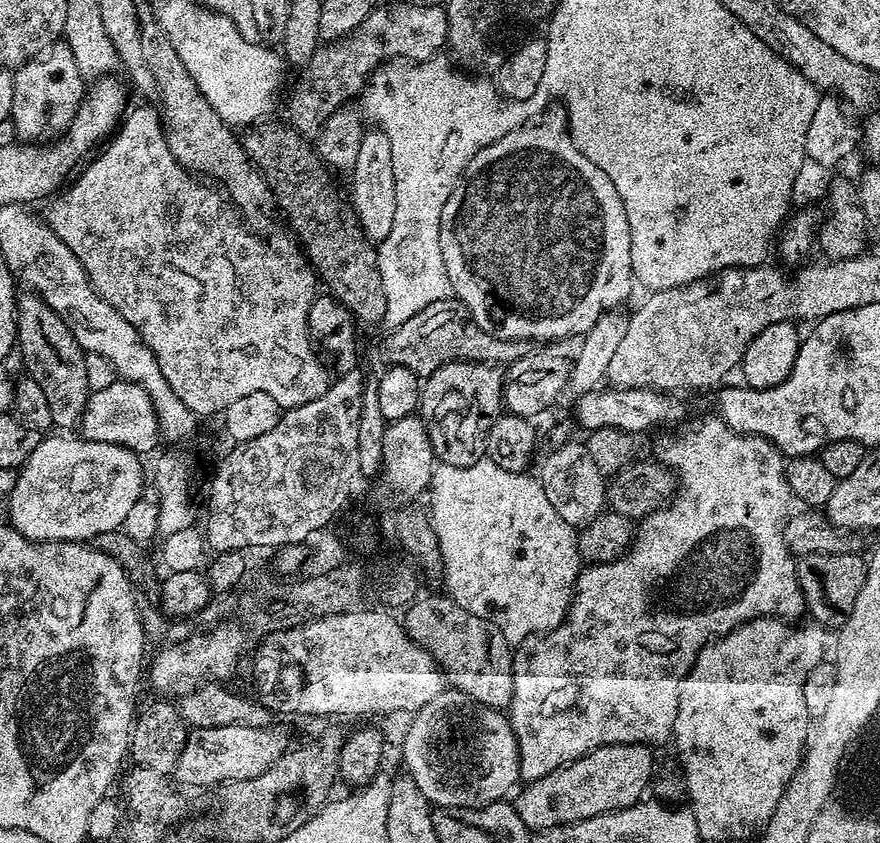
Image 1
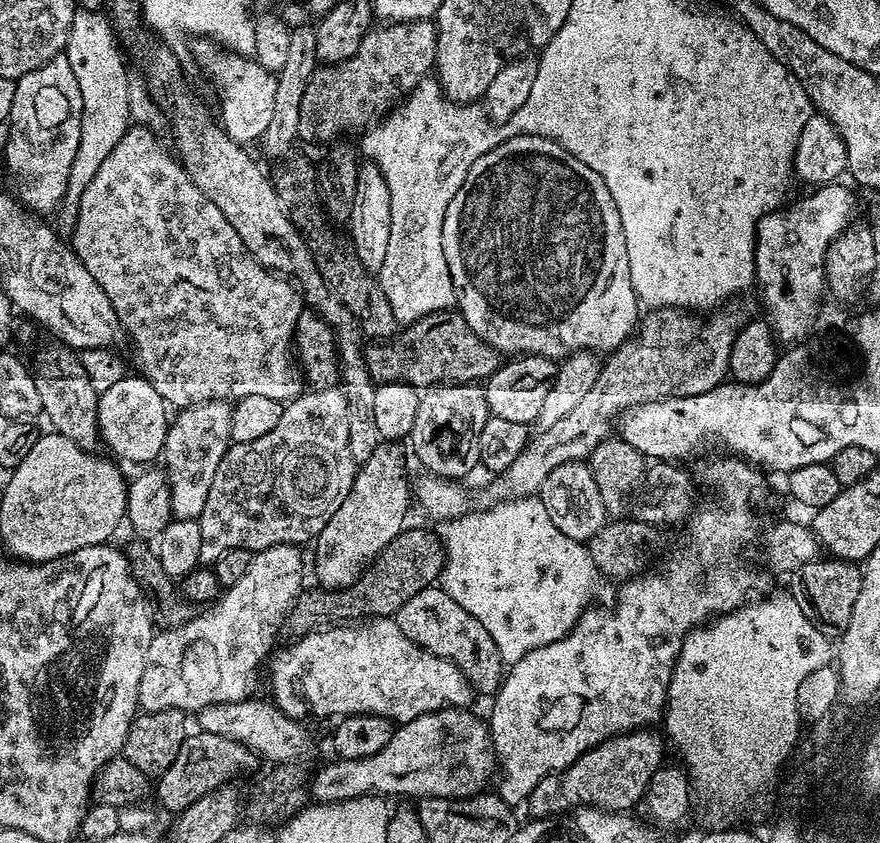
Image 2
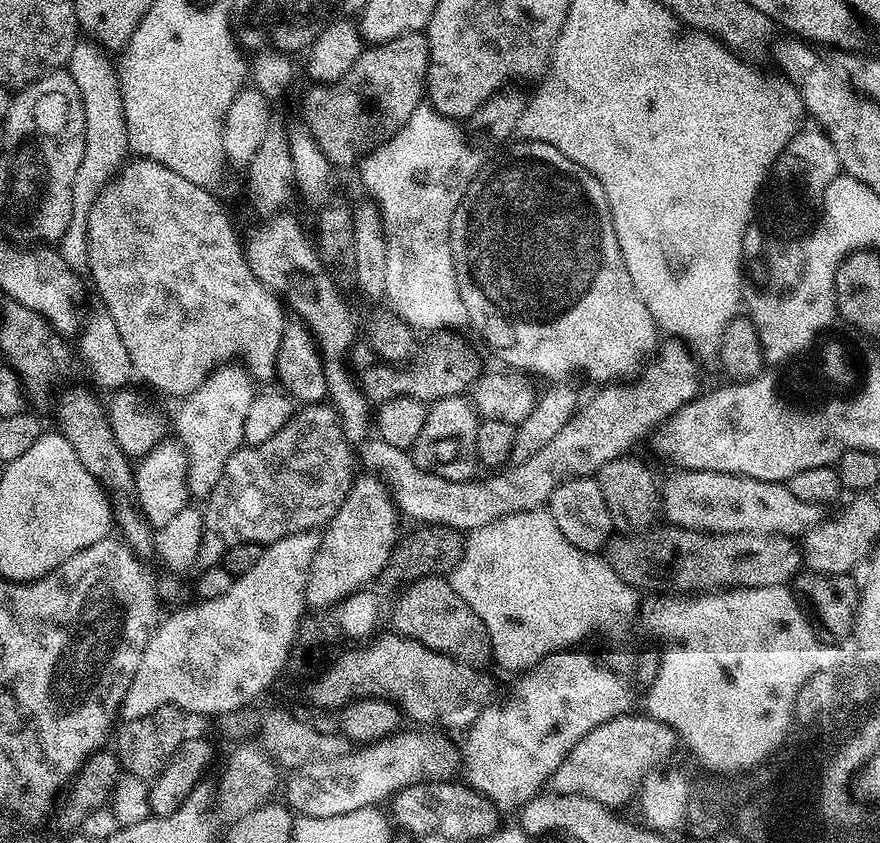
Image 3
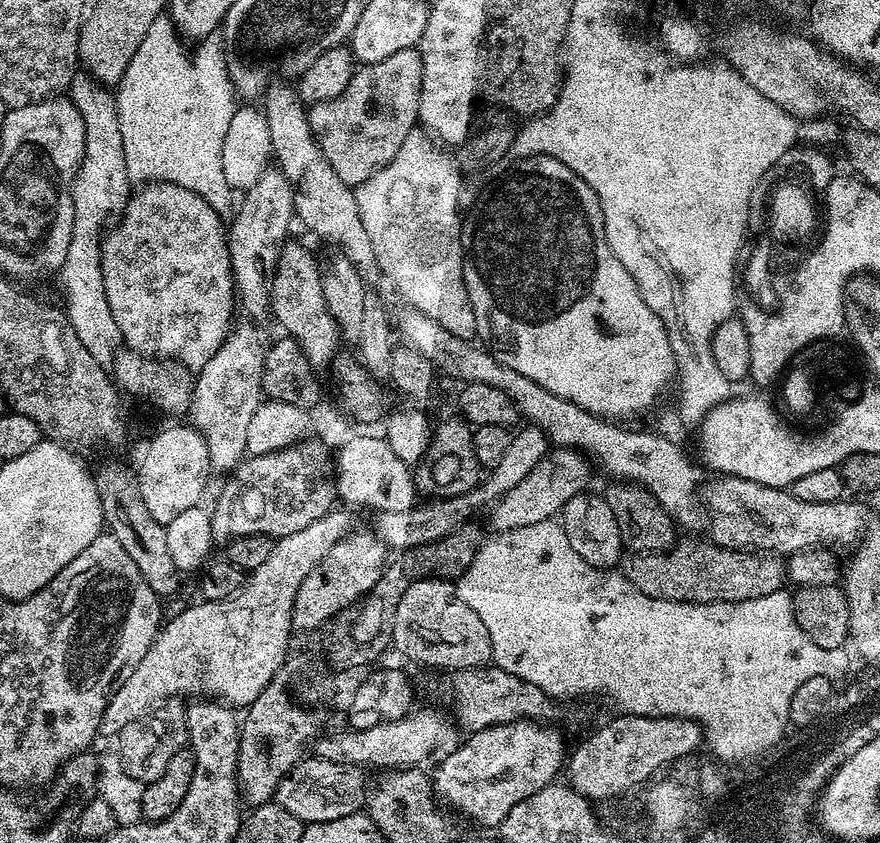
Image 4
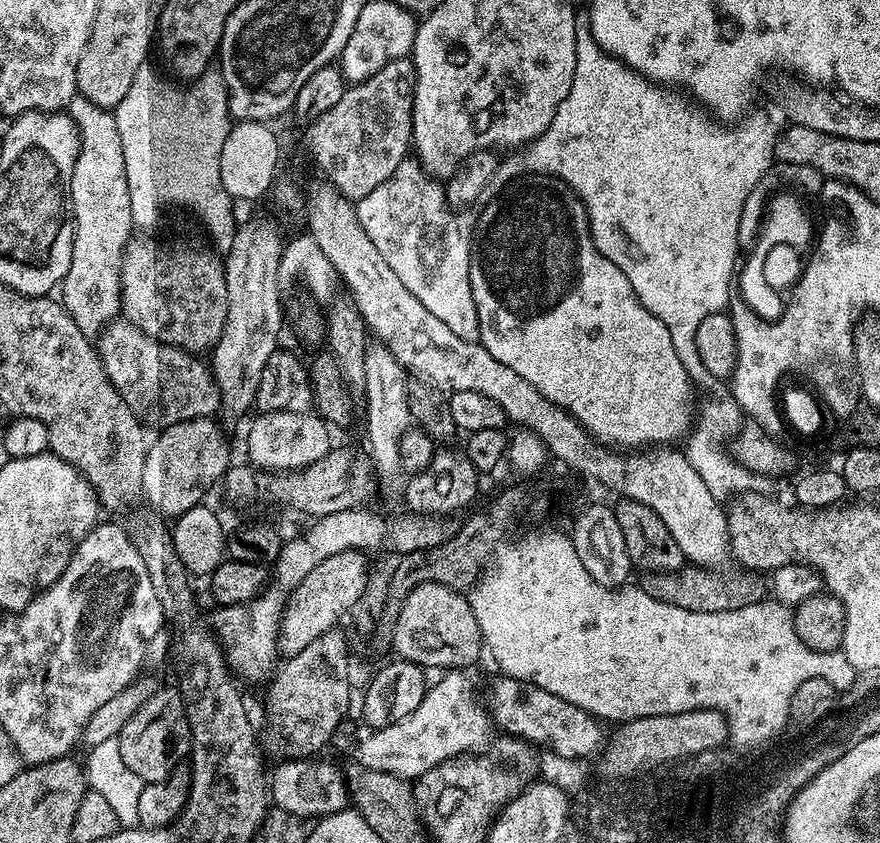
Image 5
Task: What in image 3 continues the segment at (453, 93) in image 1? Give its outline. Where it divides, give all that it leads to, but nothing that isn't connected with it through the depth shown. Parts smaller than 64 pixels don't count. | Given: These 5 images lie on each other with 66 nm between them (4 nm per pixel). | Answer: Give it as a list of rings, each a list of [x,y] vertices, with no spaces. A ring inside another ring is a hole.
[[[422,102],[414,114],[410,114],[403,128],[369,152],[359,165],[360,180],[373,196],[369,197],[380,209],[380,221],[384,224],[389,281],[393,285],[416,284],[417,329],[444,330],[449,327],[448,320],[461,319],[462,316],[462,298],[458,294],[454,258],[450,250],[450,222],[454,218],[454,210],[458,210],[466,194],[468,183],[481,171],[482,163],[460,128],[463,127],[457,121],[444,116],[431,104]]]

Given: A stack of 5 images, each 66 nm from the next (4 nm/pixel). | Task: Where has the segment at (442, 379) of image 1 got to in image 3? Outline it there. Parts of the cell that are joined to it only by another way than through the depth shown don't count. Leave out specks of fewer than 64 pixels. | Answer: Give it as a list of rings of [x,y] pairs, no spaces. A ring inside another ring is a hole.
[[[463,395],[447,396],[428,408],[422,434],[416,439],[410,455],[423,472],[447,480],[470,480],[477,475],[476,439],[481,417],[476,415],[471,399]]]

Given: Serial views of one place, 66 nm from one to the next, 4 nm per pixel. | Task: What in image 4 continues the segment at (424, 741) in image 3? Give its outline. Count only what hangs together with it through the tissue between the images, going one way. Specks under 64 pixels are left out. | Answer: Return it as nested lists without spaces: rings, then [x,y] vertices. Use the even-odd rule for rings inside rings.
[[[305,758],[290,769],[286,778],[282,778],[282,782],[278,782],[278,790],[274,800],[275,803],[282,805],[286,810],[290,810],[290,814],[294,814],[294,818],[303,820],[305,825],[317,824],[318,822],[334,822],[334,818],[346,818],[365,807],[366,784],[364,788],[364,772],[363,767],[355,764],[339,764],[338,762]]]

